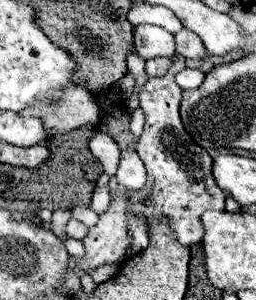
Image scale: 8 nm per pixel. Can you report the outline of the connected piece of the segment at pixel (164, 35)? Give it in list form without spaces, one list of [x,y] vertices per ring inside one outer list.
[[[141,24],[135,28],[133,46],[135,46],[135,52],[145,60],[159,58],[159,56],[173,56],[175,36],[165,28],[159,28],[153,24]]]

